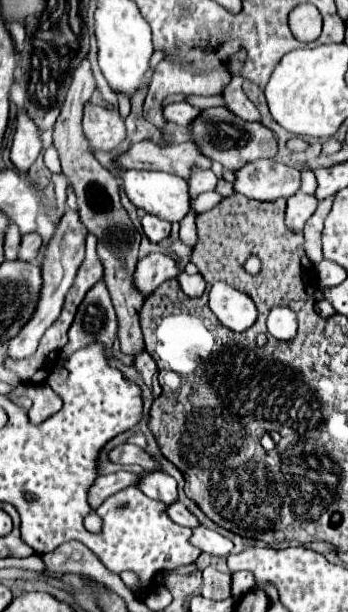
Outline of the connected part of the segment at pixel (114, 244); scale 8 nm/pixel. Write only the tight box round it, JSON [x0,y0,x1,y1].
[54,58,144,356]

